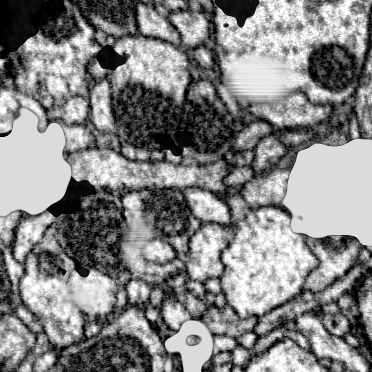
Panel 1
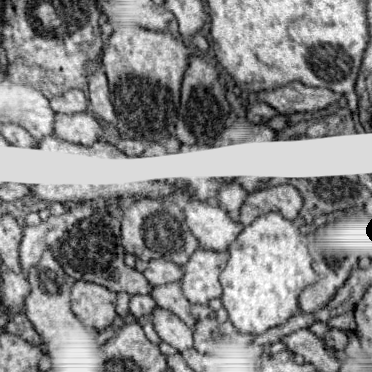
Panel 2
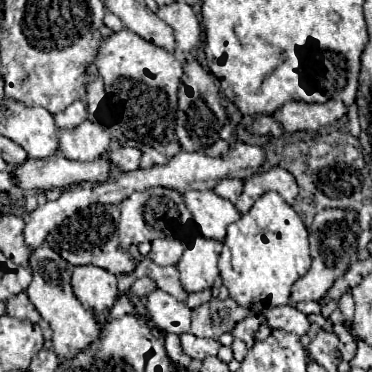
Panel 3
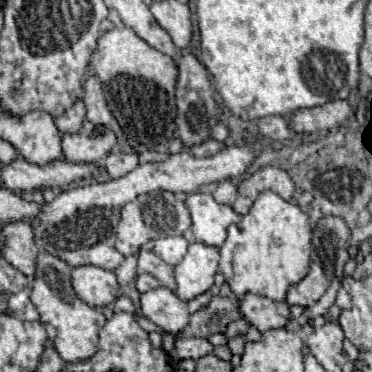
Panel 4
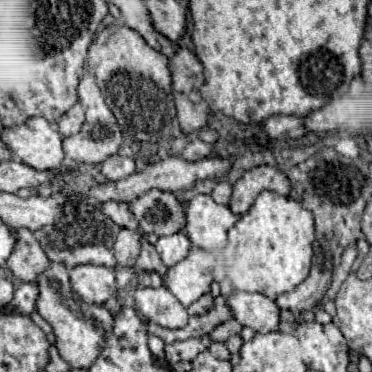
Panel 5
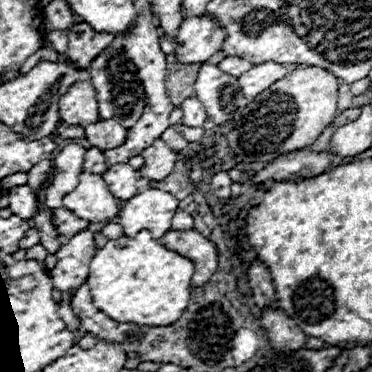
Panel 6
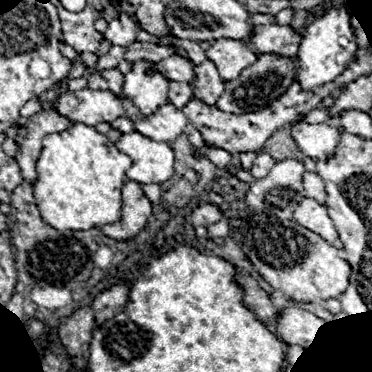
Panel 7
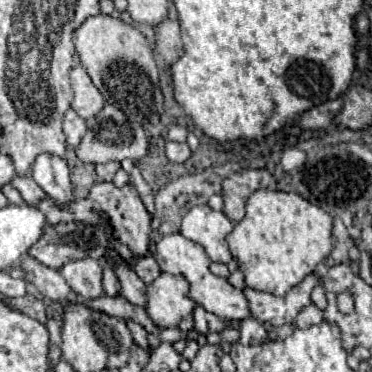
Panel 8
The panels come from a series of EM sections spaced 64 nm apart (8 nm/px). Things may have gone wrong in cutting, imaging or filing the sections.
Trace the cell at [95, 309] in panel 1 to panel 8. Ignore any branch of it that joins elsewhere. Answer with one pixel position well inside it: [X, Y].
[85, 277]

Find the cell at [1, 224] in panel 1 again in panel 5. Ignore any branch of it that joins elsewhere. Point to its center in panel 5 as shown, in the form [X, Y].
[28, 260]

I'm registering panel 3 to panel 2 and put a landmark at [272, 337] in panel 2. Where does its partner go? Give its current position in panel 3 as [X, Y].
[272, 317]

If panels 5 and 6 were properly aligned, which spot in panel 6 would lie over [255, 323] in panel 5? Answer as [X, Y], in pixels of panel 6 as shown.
[60, 273]

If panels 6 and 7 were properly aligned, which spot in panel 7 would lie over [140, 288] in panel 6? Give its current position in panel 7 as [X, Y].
[74, 178]

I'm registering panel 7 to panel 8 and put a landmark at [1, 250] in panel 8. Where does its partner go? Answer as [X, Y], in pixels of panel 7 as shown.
[319, 43]

